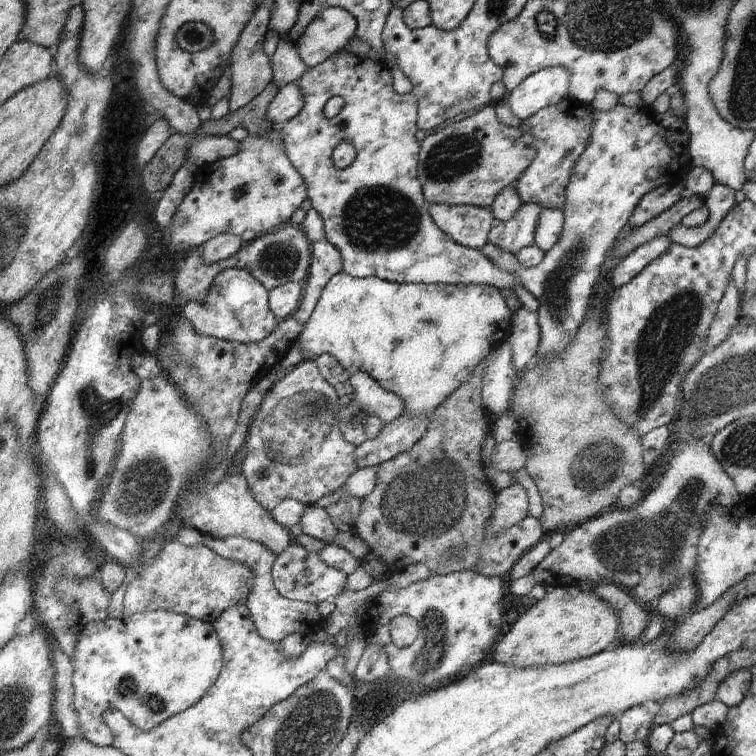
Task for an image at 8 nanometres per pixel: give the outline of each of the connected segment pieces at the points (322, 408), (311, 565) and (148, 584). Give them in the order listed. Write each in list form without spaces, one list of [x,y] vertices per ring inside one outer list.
[[[315,360],[301,362],[290,373],[286,373],[268,393],[263,396],[259,408],[252,418],[252,426],[258,430],[260,442],[248,442],[250,456],[238,470],[247,480],[250,494],[269,513],[286,498],[305,505],[316,505],[326,495],[332,494],[356,471],[356,447],[344,440],[338,428],[338,394],[320,374]]]
[[[294,540],[291,545],[277,555],[271,565],[272,586],[278,590],[284,599],[317,604],[325,599],[332,600],[339,595],[348,582],[348,576],[335,568],[329,567],[320,560],[319,554],[306,551]]]
[[[175,537],[154,542],[147,547],[147,550],[148,560],[144,561],[144,570],[141,570],[140,574],[137,574],[134,580],[126,586],[123,600],[125,618],[136,613],[167,610],[213,623],[224,610],[228,610],[231,606],[238,606],[238,604],[242,606],[246,604],[250,588],[252,588],[252,572],[244,564],[222,558],[204,544],[186,546]]]

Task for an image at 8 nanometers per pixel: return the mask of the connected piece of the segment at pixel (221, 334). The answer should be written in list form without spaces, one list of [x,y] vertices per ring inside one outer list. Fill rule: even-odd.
[[[238,268],[221,270],[220,274],[214,277],[206,294],[206,302],[192,300],[183,307],[182,316],[192,322],[198,334],[244,344],[268,338],[280,321],[270,310],[268,291],[250,272]]]

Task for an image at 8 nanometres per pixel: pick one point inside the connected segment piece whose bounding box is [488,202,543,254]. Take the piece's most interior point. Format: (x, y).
(512, 236)

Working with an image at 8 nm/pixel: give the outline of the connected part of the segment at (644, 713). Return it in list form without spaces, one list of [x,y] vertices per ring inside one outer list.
[[[644,705],[628,708],[620,713],[616,718],[620,724],[620,734],[618,740],[624,744],[631,742],[647,742],[651,730],[655,726],[652,713]]]

